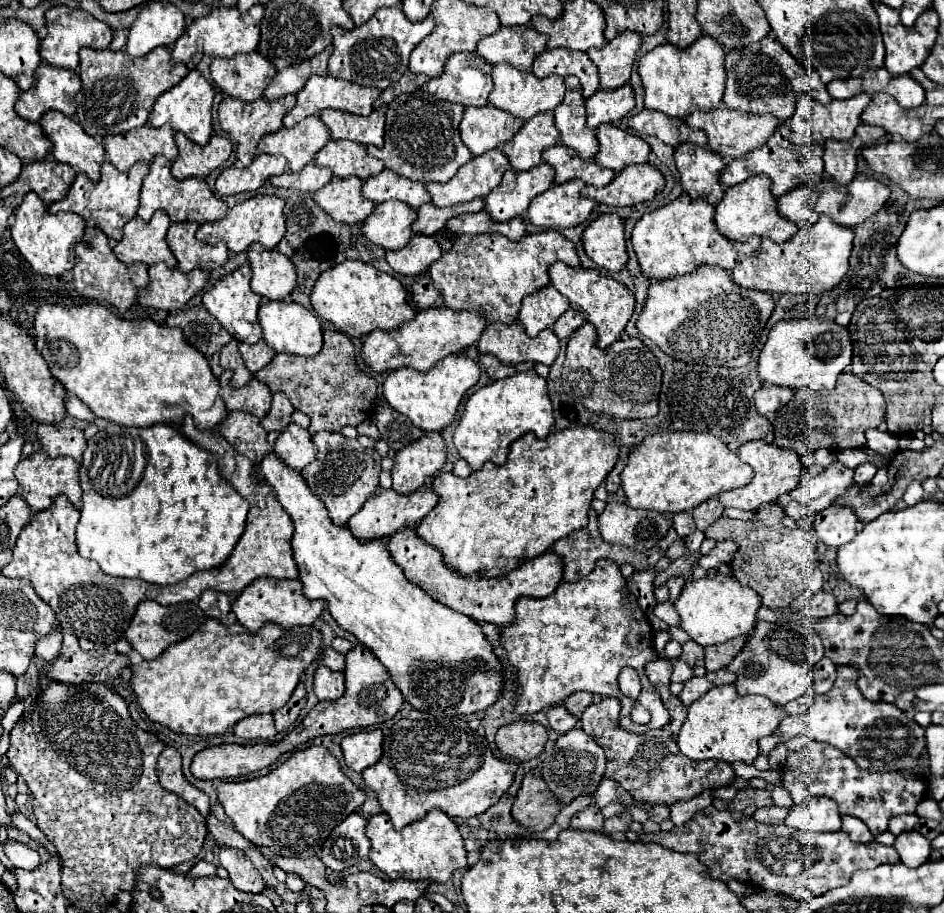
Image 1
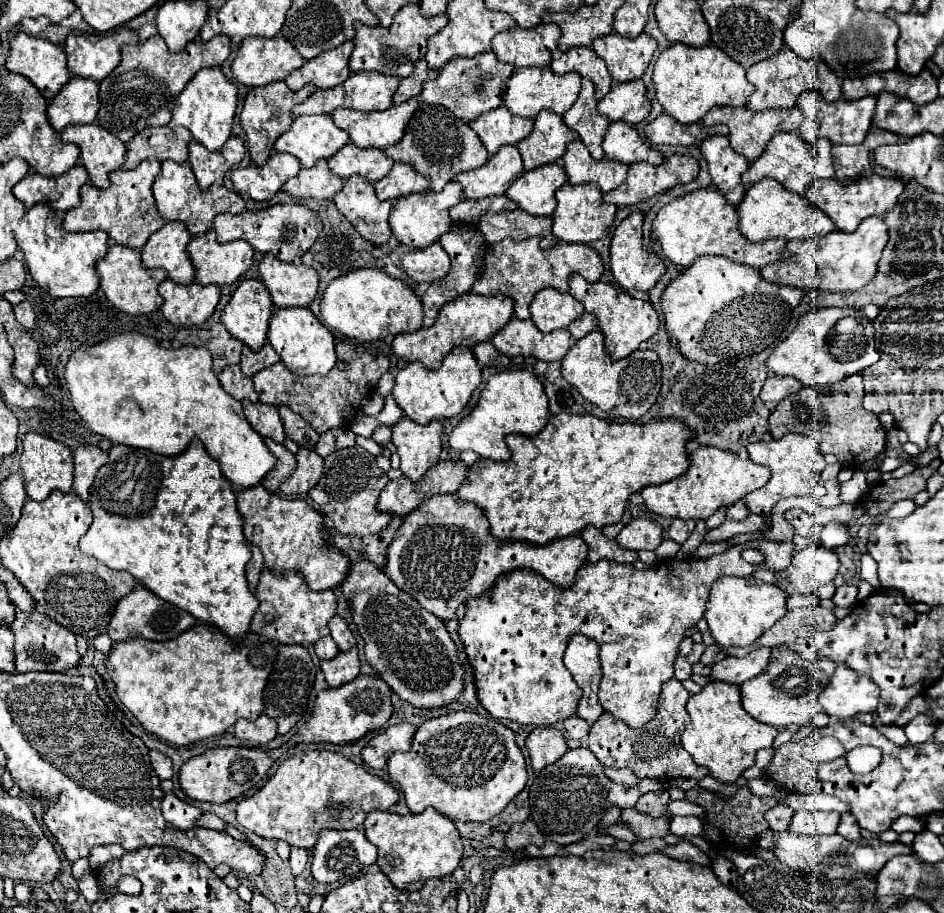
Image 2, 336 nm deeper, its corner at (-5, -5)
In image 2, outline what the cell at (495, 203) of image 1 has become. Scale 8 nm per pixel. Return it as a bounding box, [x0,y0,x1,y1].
[507,163,565,215]

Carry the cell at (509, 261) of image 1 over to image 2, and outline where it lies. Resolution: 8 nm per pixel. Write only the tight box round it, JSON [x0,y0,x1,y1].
[473,239,603,319]

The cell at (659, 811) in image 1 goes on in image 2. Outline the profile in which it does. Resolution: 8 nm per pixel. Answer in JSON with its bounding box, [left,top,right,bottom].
[637,791,669,817]

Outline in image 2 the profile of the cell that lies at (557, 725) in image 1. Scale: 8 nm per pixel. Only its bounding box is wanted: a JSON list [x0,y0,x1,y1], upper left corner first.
[563,715,589,741]

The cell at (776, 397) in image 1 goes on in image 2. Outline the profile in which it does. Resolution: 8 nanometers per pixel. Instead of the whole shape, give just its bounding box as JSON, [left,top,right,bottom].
[761,375,801,403]

